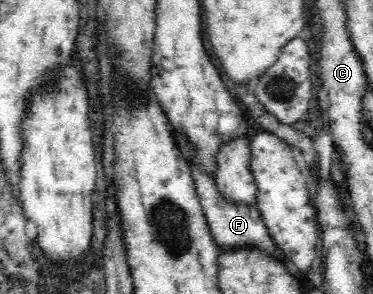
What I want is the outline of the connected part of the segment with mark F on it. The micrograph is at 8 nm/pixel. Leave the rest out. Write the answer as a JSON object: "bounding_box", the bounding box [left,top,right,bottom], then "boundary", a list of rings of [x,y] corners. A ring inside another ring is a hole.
{"bounding_box":[173,129,286,261],"boundary":[[[173,129],[173,135],[178,148],[182,151],[182,155],[187,159],[199,202],[201,203],[206,221],[208,222],[218,249],[226,251],[225,249],[237,248],[238,246],[252,246],[254,248],[260,248],[261,251],[266,251],[269,255],[277,257],[277,259],[286,261],[274,243],[272,236],[269,234],[264,220],[261,219],[259,209],[256,209],[257,204],[236,205],[236,203],[230,203],[228,198],[224,198],[224,195],[220,194],[216,186],[215,177],[212,174],[208,174],[202,166],[198,166],[198,162],[196,162],[197,150],[193,147],[190,139],[186,135],[183,135],[183,133],[179,133],[177,129]]]}

